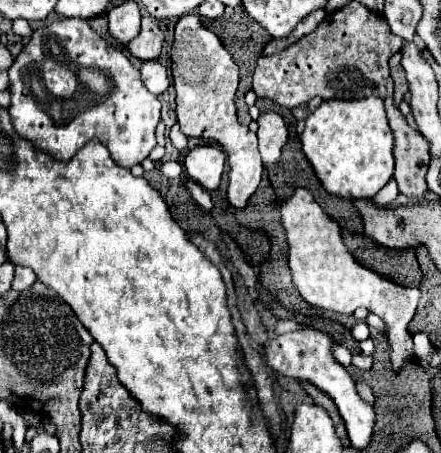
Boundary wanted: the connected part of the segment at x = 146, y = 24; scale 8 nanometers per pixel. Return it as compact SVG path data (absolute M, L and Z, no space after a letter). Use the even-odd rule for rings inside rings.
M144 17L140 35L134 37L126 47L128 47L132 57L136 57L140 61L148 61L148 59L160 57L162 43L164 43L164 35L158 27L158 21L152 19L152 17Z

